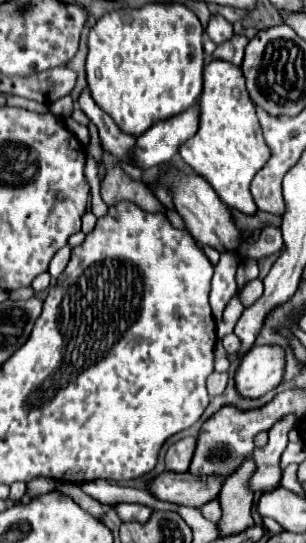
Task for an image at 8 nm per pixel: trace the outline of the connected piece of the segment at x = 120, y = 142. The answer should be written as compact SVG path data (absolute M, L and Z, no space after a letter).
M84 88L84 90L80 92L78 106L80 106L82 112L98 126L102 148L108 150L108 152L112 152L112 154L114 154L116 158L120 158L122 162L128 162L136 138L134 138L134 136L128 136L126 132L120 132L120 128L116 128L116 122L114 122L108 114L100 112L100 108L96 108L96 102L92 100L88 88Z

